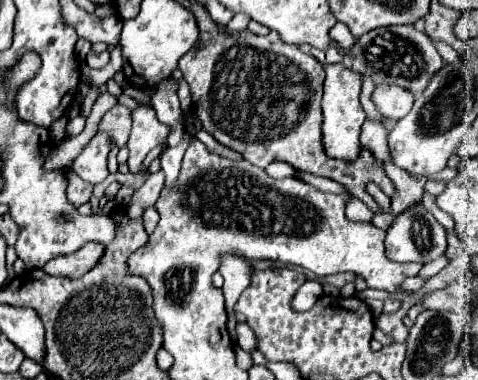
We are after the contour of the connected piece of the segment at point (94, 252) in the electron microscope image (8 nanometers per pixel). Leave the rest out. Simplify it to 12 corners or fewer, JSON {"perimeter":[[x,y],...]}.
{"perimeter":[[89,242],[57,256],[43,270],[79,278],[97,264],[105,246]]}

